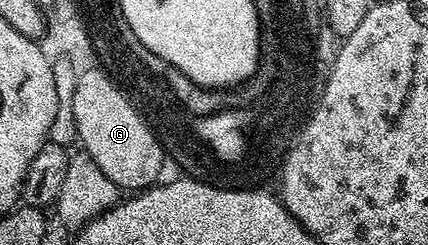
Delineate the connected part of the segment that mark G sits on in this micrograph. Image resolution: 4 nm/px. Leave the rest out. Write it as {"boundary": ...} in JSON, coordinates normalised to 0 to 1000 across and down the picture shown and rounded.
{"boundary":[[[241,278],[194,286],[173,355],[171,486],[194,620],[283,780],[334,780],[376,735],[388,620],[362,531],[308,429],[304,396]]]}

